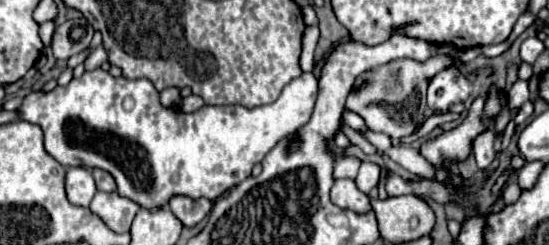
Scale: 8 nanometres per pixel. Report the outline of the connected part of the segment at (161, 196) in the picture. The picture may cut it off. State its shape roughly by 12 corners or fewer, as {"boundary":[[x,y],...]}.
{"boundary":[[95,68],[25,96],[63,166],[155,212],[217,200],[313,114],[303,72],[267,106],[165,108]]}

